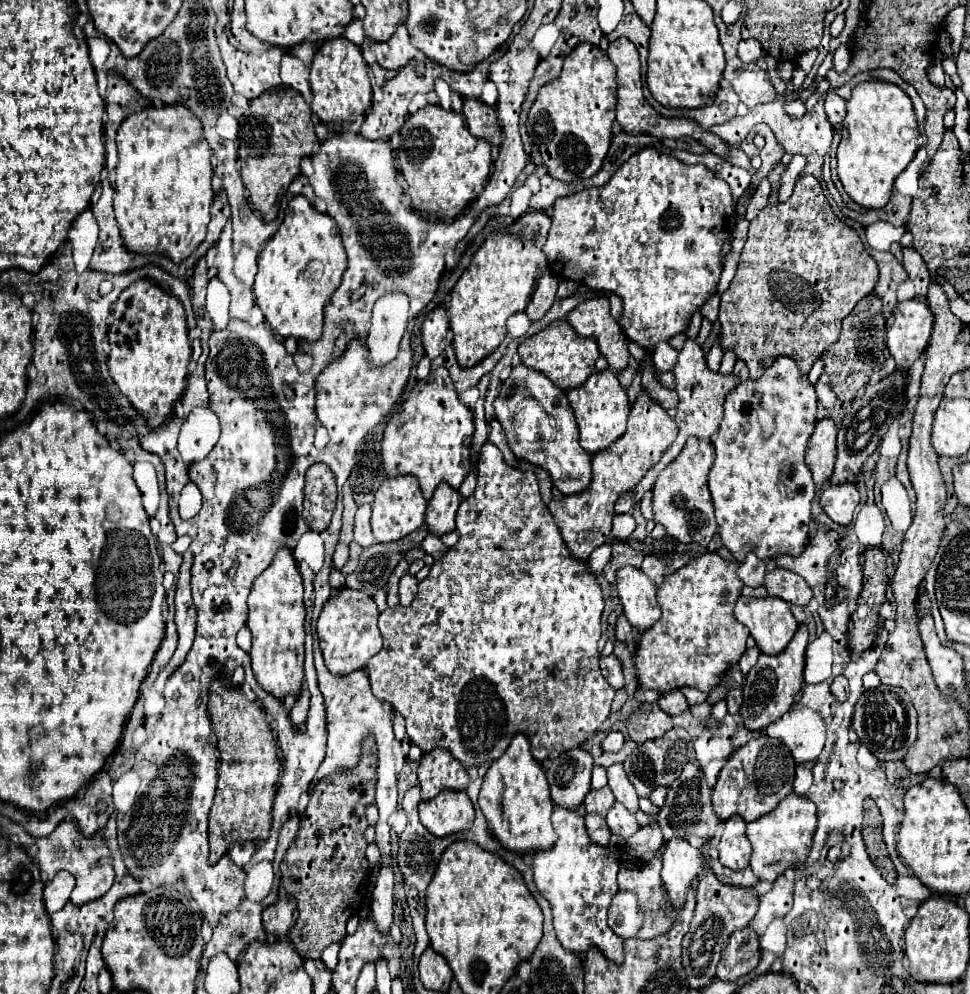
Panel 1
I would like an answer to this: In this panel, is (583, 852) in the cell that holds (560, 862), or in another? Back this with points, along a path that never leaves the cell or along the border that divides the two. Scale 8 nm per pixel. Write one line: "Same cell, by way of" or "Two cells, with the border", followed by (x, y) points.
Same cell, by way of (572, 857)

